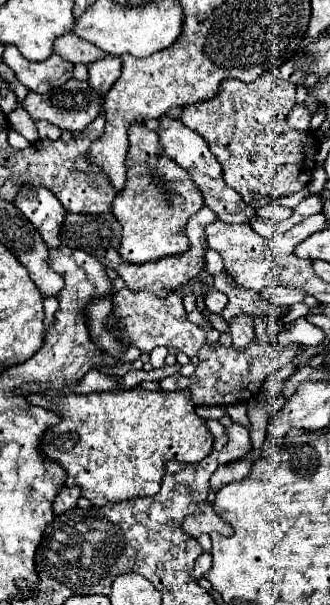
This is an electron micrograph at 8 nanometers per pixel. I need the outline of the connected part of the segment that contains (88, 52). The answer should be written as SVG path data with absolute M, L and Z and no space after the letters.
M63 33L61 37L57 37L53 43L53 53L57 53L59 57L63 57L71 63L85 63L85 65L105 57L105 53L101 49L93 47L87 41L81 41L73 33Z

